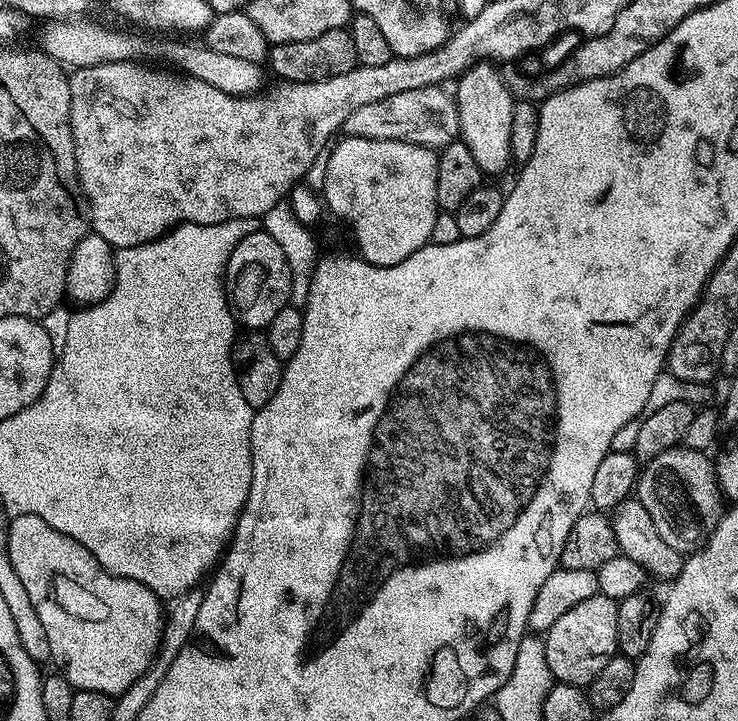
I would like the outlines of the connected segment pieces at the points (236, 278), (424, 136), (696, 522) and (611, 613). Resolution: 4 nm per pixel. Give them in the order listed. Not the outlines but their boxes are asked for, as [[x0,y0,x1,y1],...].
[[224,230,293,330],[344,86,460,150],[634,446,722,554],[543,595,618,686]]

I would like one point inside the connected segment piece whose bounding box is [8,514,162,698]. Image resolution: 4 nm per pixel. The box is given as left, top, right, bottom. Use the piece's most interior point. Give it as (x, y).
(104, 631)

